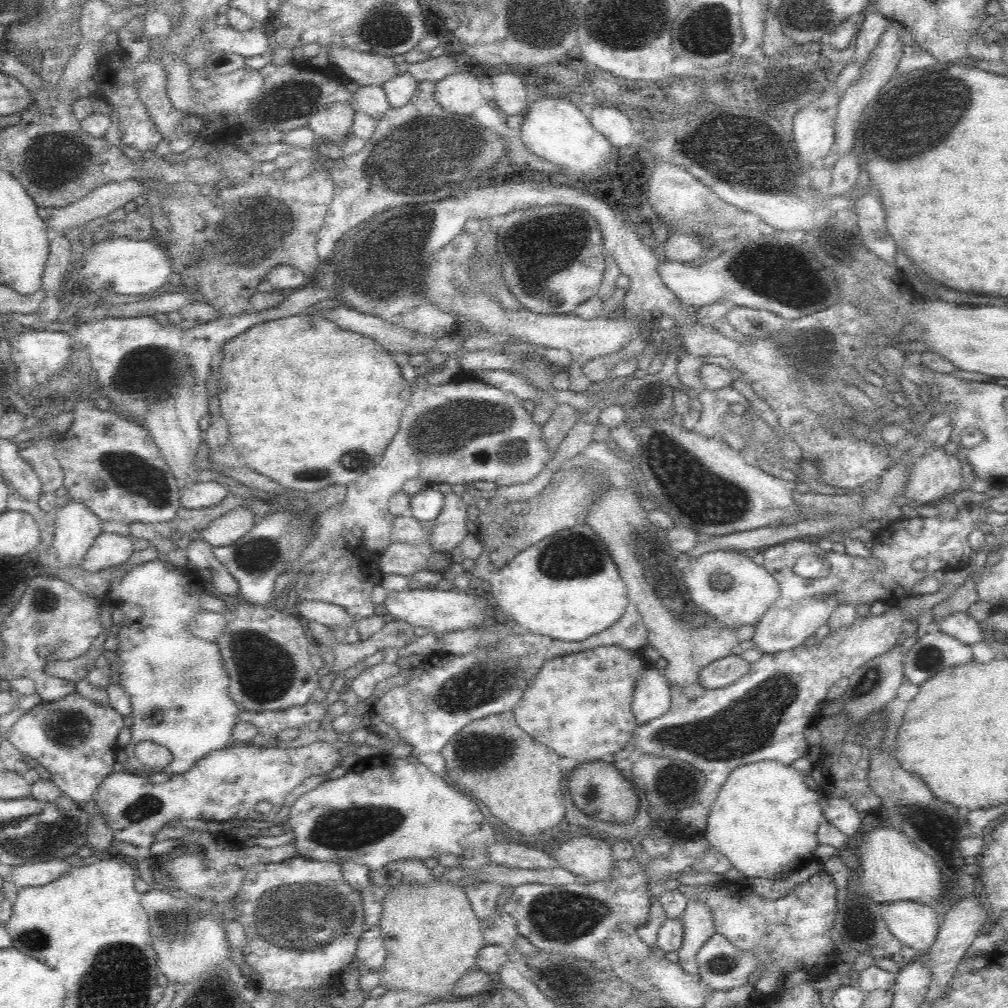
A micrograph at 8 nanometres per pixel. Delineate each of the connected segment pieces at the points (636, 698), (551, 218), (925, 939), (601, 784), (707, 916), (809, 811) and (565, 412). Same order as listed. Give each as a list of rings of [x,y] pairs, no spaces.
[[[654,665],[640,674],[635,686],[631,709],[638,725],[648,724],[669,709],[670,684],[665,676],[654,668]]]
[[[532,206],[506,213],[502,225],[494,230],[501,278],[520,301],[520,306],[540,314],[570,314],[594,294],[598,294],[604,278],[602,229],[592,214],[576,206]]]
[[[894,902],[882,908],[886,925],[903,946],[925,954],[938,938],[939,911],[935,906],[918,902]]]
[[[602,760],[586,761],[574,768],[568,776],[568,790],[572,794],[573,803],[589,816],[600,818],[604,822],[624,824],[636,816],[640,805],[639,796],[628,778],[608,762]]]
[[[687,899],[687,905],[682,914],[684,936],[682,946],[678,950],[677,963],[688,974],[698,973],[696,956],[716,929],[714,928],[714,913],[706,901]]]
[[[756,762],[739,766],[730,772],[719,790],[708,814],[705,838],[710,846],[721,852],[730,864],[746,878],[787,879],[812,862],[812,852],[818,846],[818,828],[824,817],[818,803],[818,790],[808,787],[805,776],[798,770],[779,762]]]
[[[555,404],[553,405],[553,413],[549,419],[542,425],[542,433],[544,439],[550,447],[550,457],[553,452],[559,447],[559,444],[564,440],[564,437],[570,432],[570,429],[582,412],[576,407],[569,404]]]

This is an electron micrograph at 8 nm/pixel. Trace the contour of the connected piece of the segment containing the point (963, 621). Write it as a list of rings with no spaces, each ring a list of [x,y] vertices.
[[[958,612],[940,620],[935,629],[972,647],[975,642],[983,640],[983,628],[970,614]]]

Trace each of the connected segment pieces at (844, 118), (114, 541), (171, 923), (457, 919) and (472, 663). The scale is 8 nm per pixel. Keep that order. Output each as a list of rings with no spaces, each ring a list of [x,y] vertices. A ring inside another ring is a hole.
[[[890,21],[885,31],[880,37],[880,41],[874,51],[871,53],[870,59],[862,67],[860,76],[854,80],[854,84],[846,90],[841,97],[837,108],[837,124],[834,144],[831,146],[830,154],[838,156],[846,154],[846,150],[850,150],[854,136],[856,136],[856,128],[860,124],[860,118],[864,114],[864,108],[878,96],[880,90],[886,86],[888,82],[897,76],[898,64],[903,56],[905,45],[902,42],[902,26],[896,21]]]
[[[106,530],[94,540],[79,566],[88,572],[115,568],[127,562],[134,552],[134,544],[128,536]]]
[[[151,888],[141,894],[142,906],[149,914],[152,942],[158,954],[158,968],[170,982],[176,982],[176,989],[190,981],[196,981],[202,973],[209,972],[210,969],[230,962],[228,954],[232,948],[223,927],[224,917],[214,918],[211,912],[213,902],[205,899],[202,904],[200,902],[200,898],[178,898],[170,895],[168,890],[159,888]]]
[[[432,879],[427,883],[400,881],[396,885],[386,885],[386,889],[386,894],[382,899],[382,914],[380,922],[378,923],[378,927],[381,928],[381,933],[385,938],[385,949],[387,950],[386,960],[381,969],[382,985],[387,989],[408,989],[416,993],[424,993],[424,995],[436,997],[436,1000],[440,1000],[440,998],[450,999],[452,996],[449,990],[453,988],[453,984],[462,976],[462,974],[473,968],[478,951],[486,945],[485,942],[483,942],[483,923],[475,915],[464,887],[444,879]]]
[[[631,606],[608,630],[602,630],[601,633],[593,634],[590,638],[580,642],[564,642],[555,638],[546,638],[541,634],[512,633],[501,634],[499,639],[496,639],[491,644],[476,645],[467,653],[456,654],[440,652],[434,650],[429,655],[430,660],[424,660],[424,665],[428,664],[426,672],[413,672],[410,683],[406,686],[390,687],[381,698],[378,698],[377,703],[370,710],[370,715],[367,717],[367,723],[382,721],[390,726],[391,741],[394,743],[410,744],[412,748],[411,755],[415,756],[423,765],[426,765],[430,772],[440,774],[444,772],[445,758],[442,756],[442,747],[456,734],[461,728],[468,725],[470,721],[489,717],[490,715],[505,713],[512,711],[516,702],[520,702],[522,694],[526,692],[528,684],[534,680],[534,676],[538,675],[540,668],[543,668],[544,660],[550,660],[556,657],[561,657],[565,654],[579,653],[582,650],[590,650],[597,646],[620,645],[626,649],[638,650],[640,648],[647,649],[647,628],[642,622],[640,615],[635,607]],[[420,692],[424,696],[425,707],[414,707],[410,703],[411,695]]]

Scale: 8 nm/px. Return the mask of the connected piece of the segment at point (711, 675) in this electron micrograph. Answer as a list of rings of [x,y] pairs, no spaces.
[[[728,654],[704,666],[697,680],[702,687],[708,690],[724,688],[744,677],[749,672],[750,666],[751,664],[742,659],[740,655]]]

